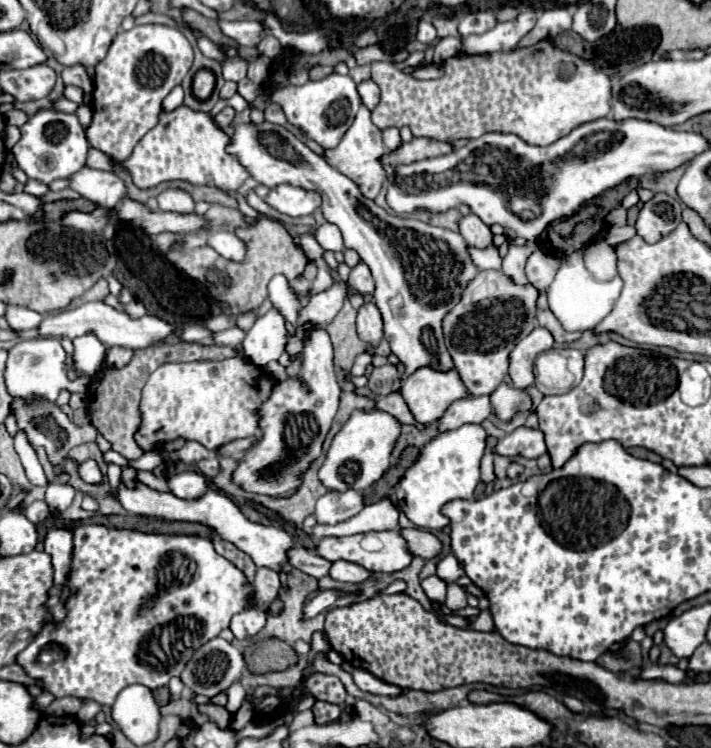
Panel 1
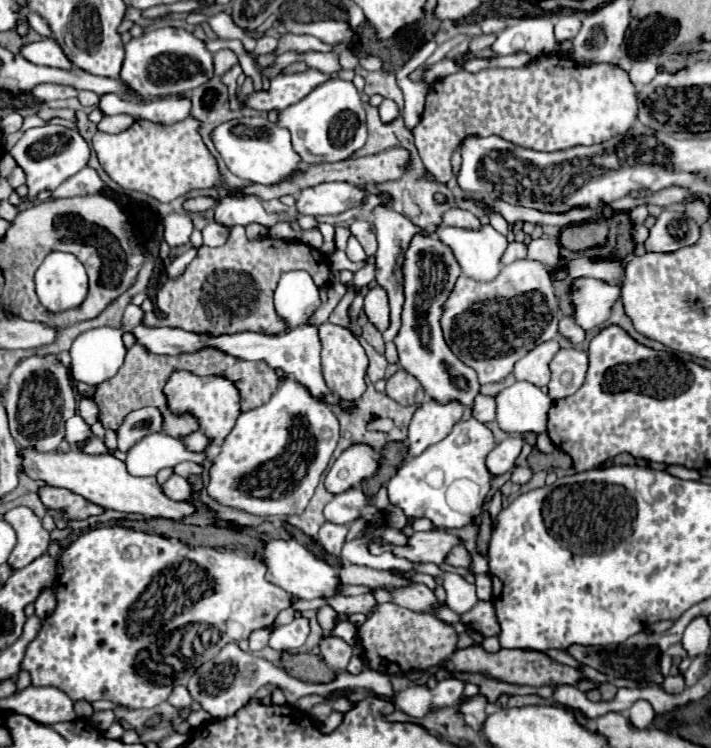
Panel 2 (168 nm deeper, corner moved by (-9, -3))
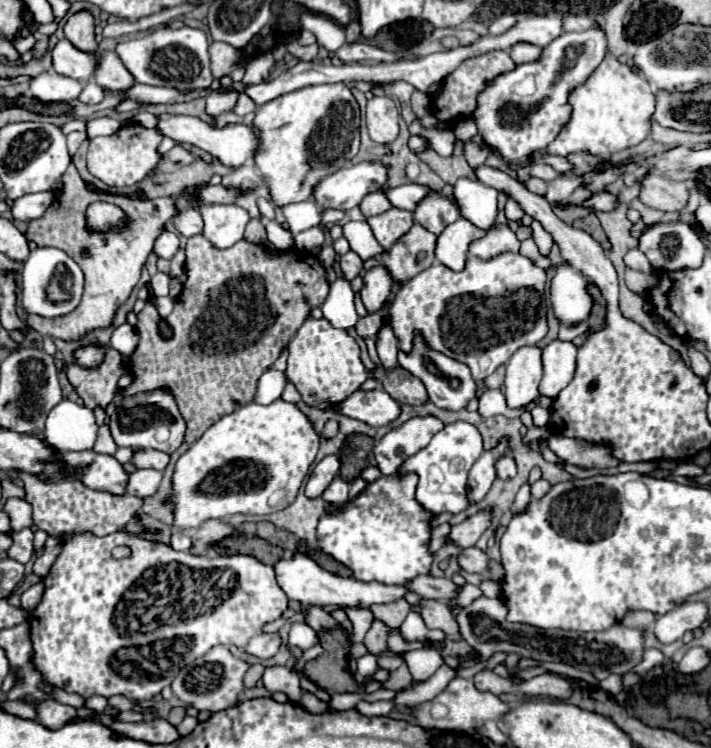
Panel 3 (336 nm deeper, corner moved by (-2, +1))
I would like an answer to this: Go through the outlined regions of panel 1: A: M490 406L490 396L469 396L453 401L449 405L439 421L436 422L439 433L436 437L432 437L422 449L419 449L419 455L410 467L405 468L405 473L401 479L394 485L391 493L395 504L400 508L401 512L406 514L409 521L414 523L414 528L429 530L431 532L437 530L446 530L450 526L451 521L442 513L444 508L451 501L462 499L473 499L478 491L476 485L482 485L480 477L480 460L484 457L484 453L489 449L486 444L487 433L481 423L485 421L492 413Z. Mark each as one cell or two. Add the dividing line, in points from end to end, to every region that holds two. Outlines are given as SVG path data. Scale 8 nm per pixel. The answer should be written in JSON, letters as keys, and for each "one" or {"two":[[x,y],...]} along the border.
{"A":{"two":[[480,424],[467,422],[457,428],[439,431]]}}

